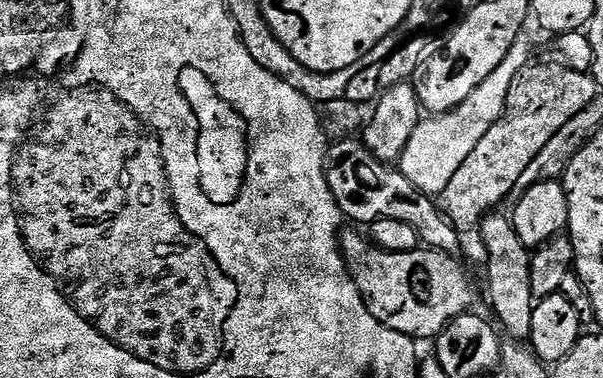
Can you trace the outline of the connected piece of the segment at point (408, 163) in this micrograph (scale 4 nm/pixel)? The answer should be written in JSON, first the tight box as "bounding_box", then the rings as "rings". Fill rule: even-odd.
{"bounding_box":[399,35,533,194],"rings":[[[521,35],[517,42],[513,42],[513,50],[505,54],[501,66],[497,66],[497,70],[493,70],[493,74],[489,74],[489,78],[485,78],[485,82],[481,82],[481,86],[477,86],[477,90],[473,90],[473,94],[469,94],[469,98],[465,98],[461,106],[451,112],[431,114],[420,119],[417,130],[413,130],[413,138],[409,138],[409,146],[405,146],[399,161],[400,171],[409,178],[409,182],[413,182],[413,186],[428,194],[442,193],[449,178],[457,174],[461,162],[465,162],[465,158],[473,154],[477,142],[481,142],[481,138],[489,134],[489,126],[493,126],[497,118],[503,116],[509,98],[509,86],[513,86],[517,74],[521,74],[521,70],[533,60],[531,44],[527,39],[526,35]]]}

